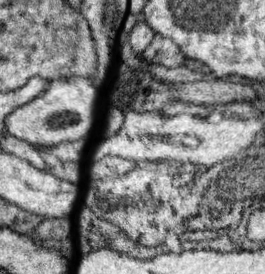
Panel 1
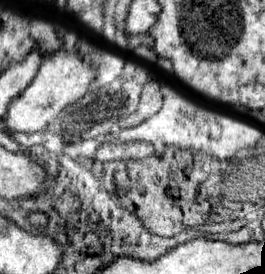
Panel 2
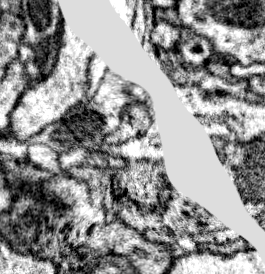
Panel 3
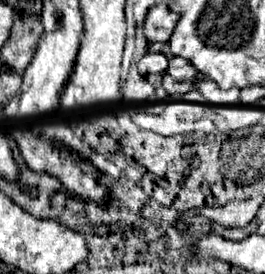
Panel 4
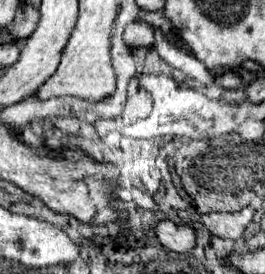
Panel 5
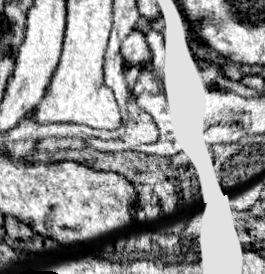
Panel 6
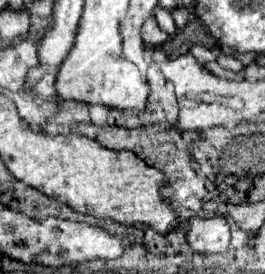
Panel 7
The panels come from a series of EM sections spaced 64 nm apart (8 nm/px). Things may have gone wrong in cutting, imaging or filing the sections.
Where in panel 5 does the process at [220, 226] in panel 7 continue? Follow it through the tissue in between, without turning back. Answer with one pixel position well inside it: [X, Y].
[179, 238]

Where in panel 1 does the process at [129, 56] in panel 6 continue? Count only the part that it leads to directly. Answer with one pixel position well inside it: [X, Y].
[140, 37]

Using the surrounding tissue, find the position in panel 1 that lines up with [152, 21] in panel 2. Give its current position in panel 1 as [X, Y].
[149, 3]

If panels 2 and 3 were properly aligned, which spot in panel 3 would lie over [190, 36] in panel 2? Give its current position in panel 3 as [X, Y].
[220, 11]

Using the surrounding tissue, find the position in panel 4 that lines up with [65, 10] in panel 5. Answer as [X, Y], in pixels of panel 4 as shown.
[71, 34]

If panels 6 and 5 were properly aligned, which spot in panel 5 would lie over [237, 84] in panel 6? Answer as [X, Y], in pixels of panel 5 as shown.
[205, 80]

